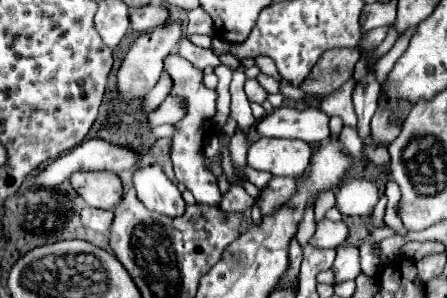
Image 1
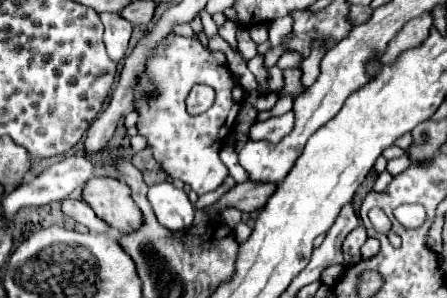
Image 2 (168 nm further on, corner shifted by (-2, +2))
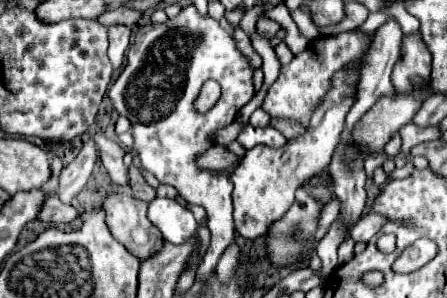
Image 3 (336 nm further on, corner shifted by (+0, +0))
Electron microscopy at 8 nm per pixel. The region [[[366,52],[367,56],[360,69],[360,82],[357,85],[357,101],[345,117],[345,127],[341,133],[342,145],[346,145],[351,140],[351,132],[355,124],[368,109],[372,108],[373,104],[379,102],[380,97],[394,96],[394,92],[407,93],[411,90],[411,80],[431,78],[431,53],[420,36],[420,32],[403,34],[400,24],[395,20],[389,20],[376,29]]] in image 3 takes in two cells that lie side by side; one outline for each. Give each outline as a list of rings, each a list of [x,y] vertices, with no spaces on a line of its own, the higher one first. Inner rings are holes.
[[[395,20],[385,22],[372,34],[370,46],[366,50],[367,56],[364,58],[364,64],[362,64],[360,69],[361,78],[359,85],[357,85],[357,101],[349,109],[349,113],[345,117],[345,127],[343,133],[341,133],[342,145],[346,145],[351,140],[351,132],[355,128],[355,124],[359,122],[359,119],[363,117],[368,109],[372,108],[373,104],[379,102],[380,97],[394,96],[395,87],[391,82],[391,74],[394,64],[396,64],[396,61],[399,61],[402,38],[402,29]]]
[[[420,32],[403,34],[399,61],[394,64],[391,82],[397,93],[411,90],[411,80],[431,78],[431,53]]]

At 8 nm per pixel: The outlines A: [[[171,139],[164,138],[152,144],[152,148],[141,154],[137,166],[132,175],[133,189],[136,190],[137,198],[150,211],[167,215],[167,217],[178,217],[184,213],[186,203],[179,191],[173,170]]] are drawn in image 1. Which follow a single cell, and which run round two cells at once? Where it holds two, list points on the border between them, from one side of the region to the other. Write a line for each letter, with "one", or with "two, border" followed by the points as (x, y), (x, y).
A: two, border (136, 167), (157, 164), (174, 181)

